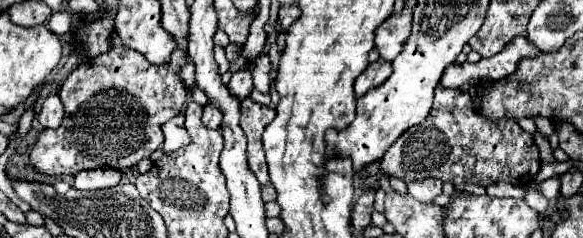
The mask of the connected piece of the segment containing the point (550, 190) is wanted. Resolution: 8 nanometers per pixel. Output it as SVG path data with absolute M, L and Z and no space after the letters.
M550 177L550 179L546 179L544 183L540 183L540 185L536 187L536 191L542 193L542 195L546 195L548 199L556 199L556 197L560 195L560 181L558 181L556 177Z

